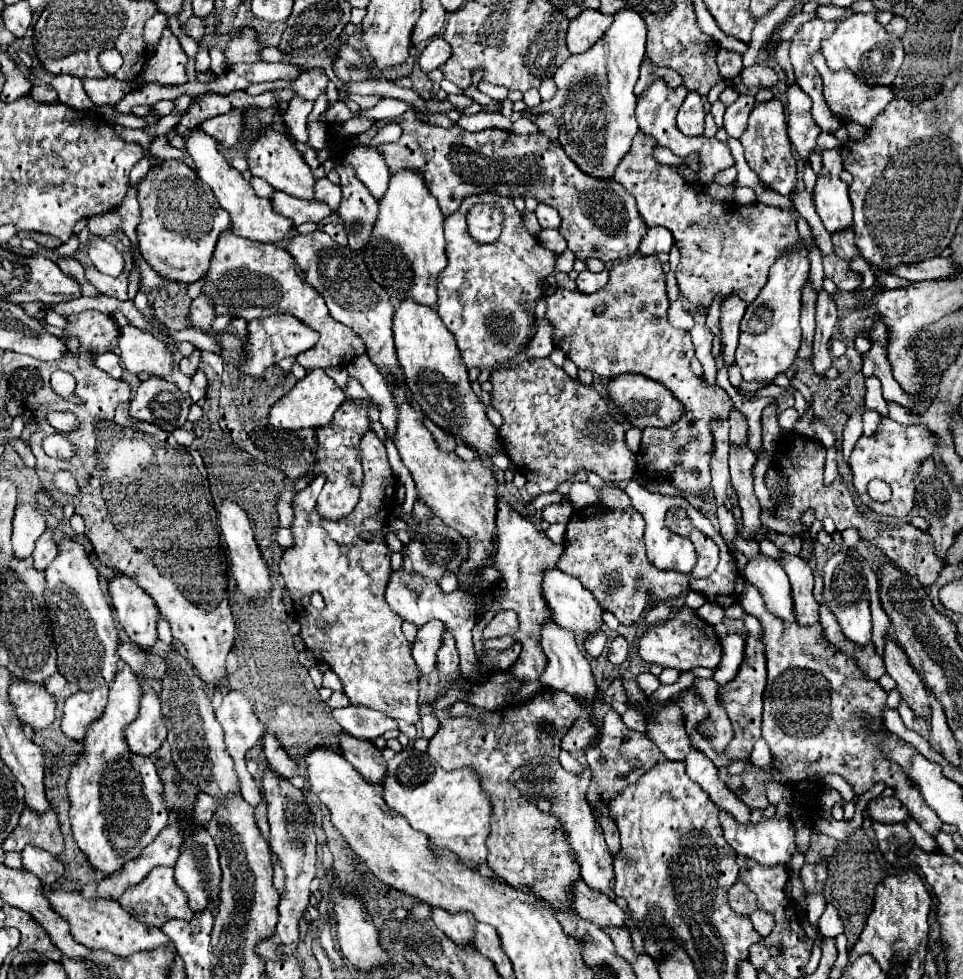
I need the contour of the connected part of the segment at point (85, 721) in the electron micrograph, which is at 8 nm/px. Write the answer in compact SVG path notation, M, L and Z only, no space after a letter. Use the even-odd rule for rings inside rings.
M108 687L94 689L90 693L76 693L70 695L64 703L62 715L62 731L66 737L74 741L82 741L86 737L88 725L102 717L108 703Z

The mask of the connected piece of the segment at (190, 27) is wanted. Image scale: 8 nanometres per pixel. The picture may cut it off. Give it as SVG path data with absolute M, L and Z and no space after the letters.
M192 15L192 17L182 25L182 29L184 29L184 33L186 33L186 35L190 35L190 37L192 37L192 39L196 39L196 41L206 33L204 21L202 21L202 19L198 19L198 17L194 17L194 15Z

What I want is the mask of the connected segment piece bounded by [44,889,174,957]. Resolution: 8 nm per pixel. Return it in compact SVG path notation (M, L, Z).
M44 889L44 893L50 899L52 909L70 923L70 931L74 939L88 949L104 949L118 957L130 957L132 953L152 951L162 945L174 951L172 941L162 933L162 929L140 923L136 917L126 913L126 909L118 905L118 901L90 901L82 893L76 893L76 891L70 893L62 889Z

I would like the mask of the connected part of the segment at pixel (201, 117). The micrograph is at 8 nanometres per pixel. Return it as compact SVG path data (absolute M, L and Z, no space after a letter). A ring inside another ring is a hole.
M208 93L204 95L198 103L192 103L188 113L182 117L182 121L176 125L176 133L180 137L188 137L192 129L196 129L202 121L212 119L216 115L228 113L232 109L230 101L226 95L218 95L218 93Z

